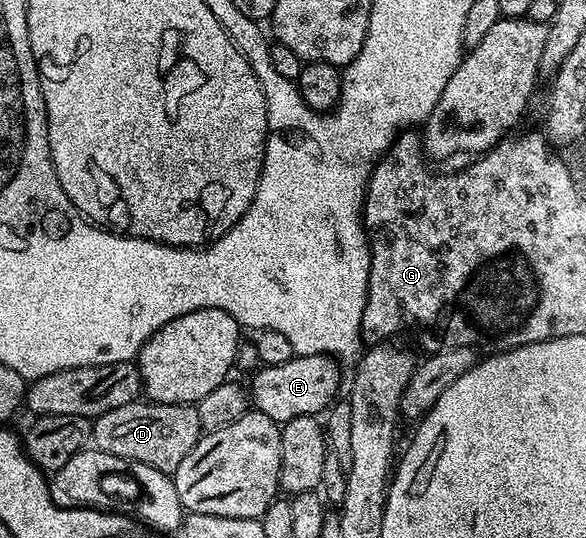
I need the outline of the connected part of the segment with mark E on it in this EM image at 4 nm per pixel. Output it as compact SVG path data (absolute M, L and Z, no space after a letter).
M296 355L282 365L261 366L251 376L251 406L281 425L289 423L294 417L319 416L327 412L337 398L336 390L340 387L339 370L341 368L336 360L327 355Z

